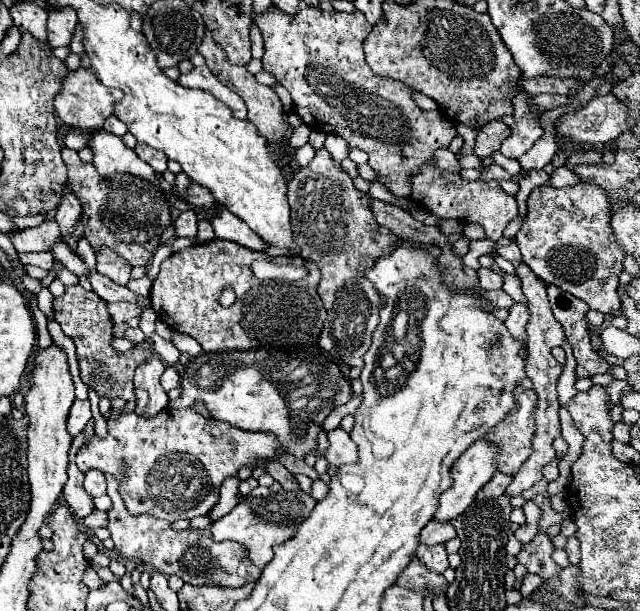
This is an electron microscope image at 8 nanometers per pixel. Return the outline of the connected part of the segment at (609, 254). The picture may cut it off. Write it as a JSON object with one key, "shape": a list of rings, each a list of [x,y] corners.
{"shape":[[[580,182],[566,188],[534,188],[528,198],[528,218],[514,240],[522,252],[522,260],[538,278],[578,296],[590,310],[610,316],[620,310],[616,288],[618,276],[624,270],[624,256],[614,240],[606,208],[606,194],[590,184]]]}

